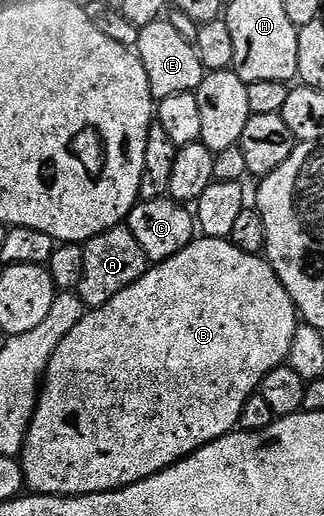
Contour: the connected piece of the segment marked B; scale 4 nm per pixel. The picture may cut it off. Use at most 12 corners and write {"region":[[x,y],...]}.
{"region":[[200,236],[47,364],[24,486],[112,493],[238,426],[301,318]]}

